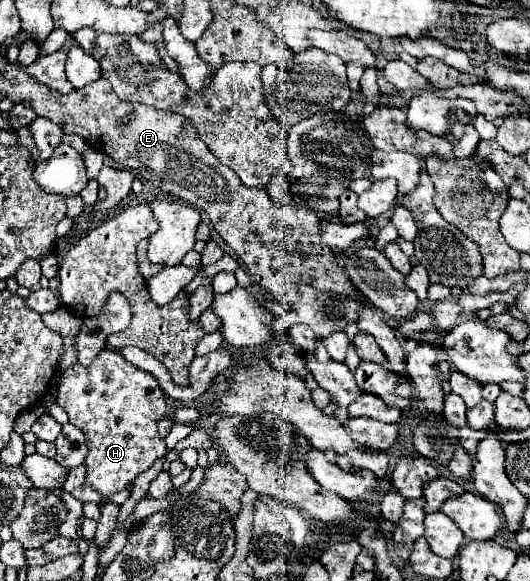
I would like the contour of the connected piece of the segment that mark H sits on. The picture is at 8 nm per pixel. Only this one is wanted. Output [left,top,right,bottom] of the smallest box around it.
[56,350,168,504]

